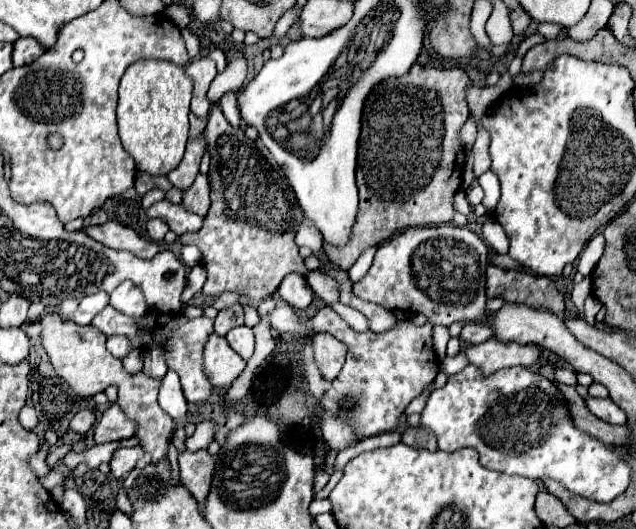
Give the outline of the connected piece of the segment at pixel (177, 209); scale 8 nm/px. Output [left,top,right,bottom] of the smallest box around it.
[146,199,204,235]

